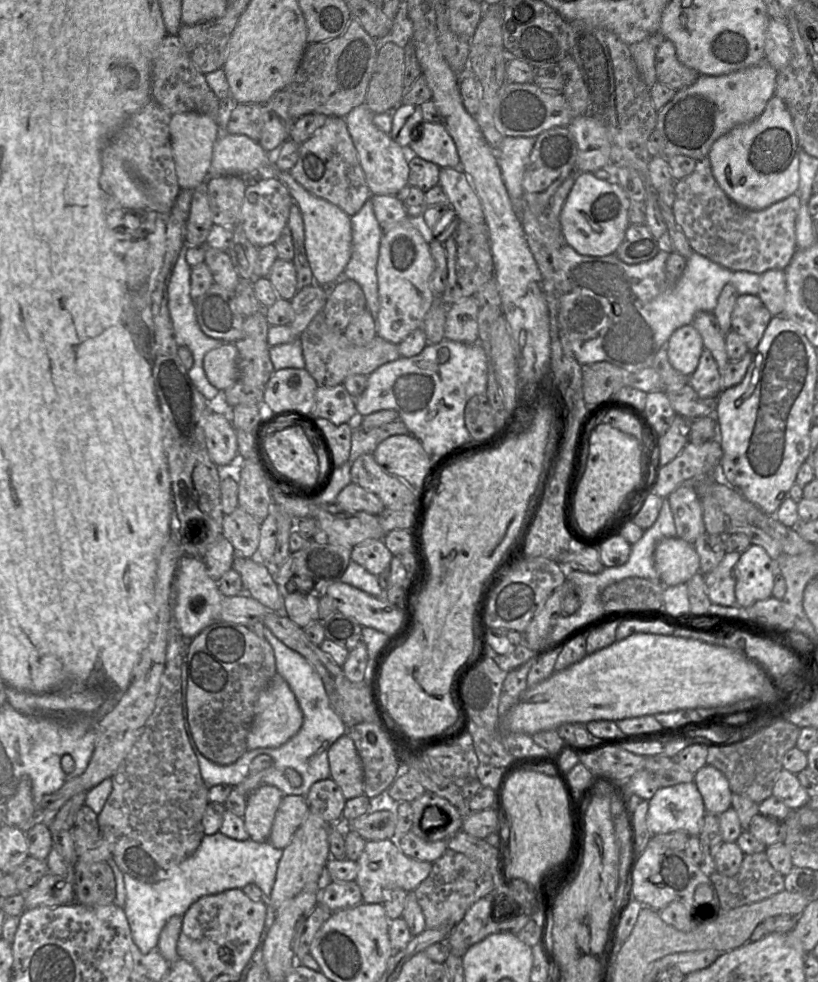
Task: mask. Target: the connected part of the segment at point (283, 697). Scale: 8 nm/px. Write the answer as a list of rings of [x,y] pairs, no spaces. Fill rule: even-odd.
[[[277,673],[256,702],[253,722],[246,739],[247,751],[282,746],[300,730],[302,723],[303,713],[295,695],[284,678]]]

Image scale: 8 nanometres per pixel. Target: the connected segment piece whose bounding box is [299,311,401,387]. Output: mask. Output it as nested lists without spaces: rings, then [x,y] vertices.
[[[322,311],[312,319],[299,337],[302,343],[305,369],[315,379],[319,387],[343,384],[348,376],[354,374],[368,376],[381,365],[401,357],[396,344],[378,335],[364,346],[352,344],[344,332],[333,330],[328,326]]]

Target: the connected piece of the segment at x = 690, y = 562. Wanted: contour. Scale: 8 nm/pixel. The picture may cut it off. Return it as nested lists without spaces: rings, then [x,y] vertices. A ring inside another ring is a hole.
[[[678,537],[663,539],[657,544],[654,565],[665,587],[687,583],[700,572],[699,556],[694,546]]]

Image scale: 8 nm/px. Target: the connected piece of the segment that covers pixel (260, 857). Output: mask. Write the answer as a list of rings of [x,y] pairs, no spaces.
[[[217,832],[205,835],[198,850],[157,883],[143,883],[124,874],[113,857],[106,863],[111,867],[115,877],[114,904],[123,908],[135,945],[141,953],[148,954],[157,949],[160,933],[167,921],[172,916],[183,916],[189,907],[203,896],[235,888],[242,889],[245,885],[253,883],[265,896],[265,901],[262,902],[267,902],[282,854],[283,850],[275,848],[268,841],[240,841]]]

